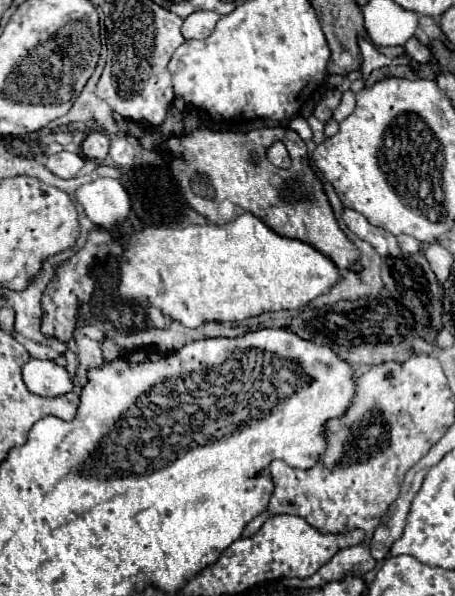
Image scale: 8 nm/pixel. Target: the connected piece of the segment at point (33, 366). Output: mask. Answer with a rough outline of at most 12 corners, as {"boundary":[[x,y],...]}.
{"boundary":[[31,359],[23,367],[27,389],[39,397],[73,391],[65,367]]}

